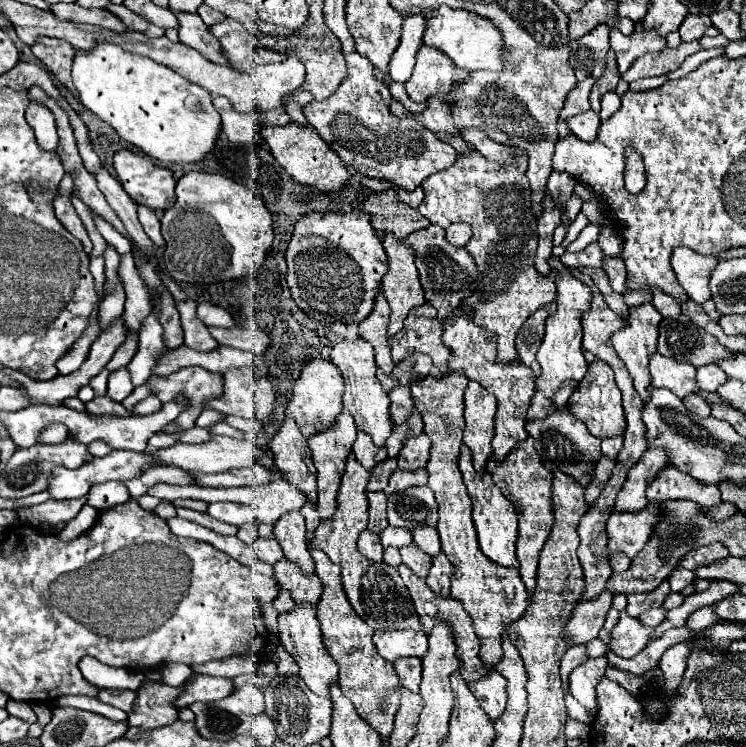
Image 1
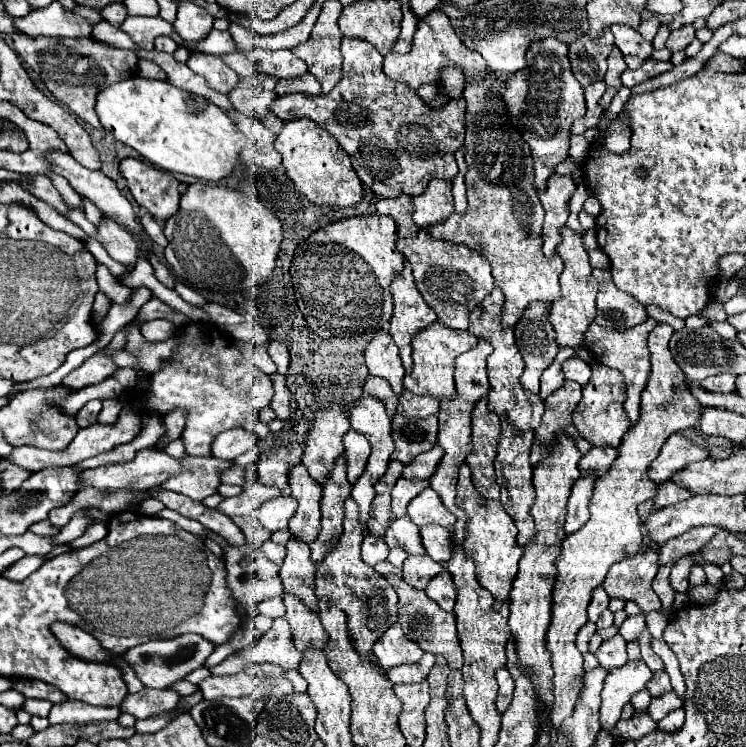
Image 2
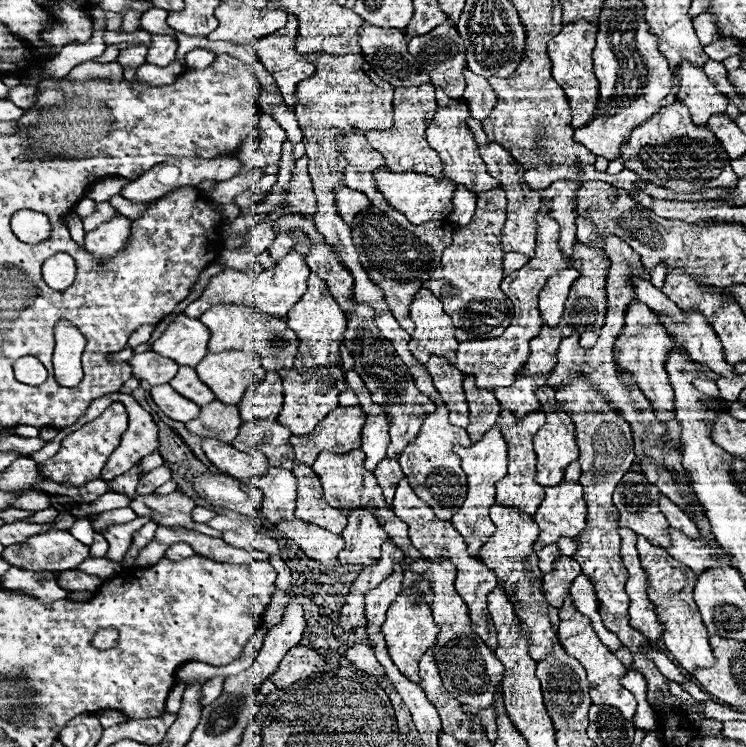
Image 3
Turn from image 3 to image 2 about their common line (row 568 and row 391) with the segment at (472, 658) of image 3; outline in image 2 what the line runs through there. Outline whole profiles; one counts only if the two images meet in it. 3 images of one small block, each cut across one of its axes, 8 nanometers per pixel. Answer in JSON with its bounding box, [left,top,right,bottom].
[404,322,478,400]

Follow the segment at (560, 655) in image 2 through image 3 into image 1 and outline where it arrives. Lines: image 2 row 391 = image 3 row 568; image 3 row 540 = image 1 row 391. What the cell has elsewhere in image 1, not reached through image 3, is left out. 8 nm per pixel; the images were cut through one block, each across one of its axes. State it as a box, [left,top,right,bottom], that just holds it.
[612,304,662,402]

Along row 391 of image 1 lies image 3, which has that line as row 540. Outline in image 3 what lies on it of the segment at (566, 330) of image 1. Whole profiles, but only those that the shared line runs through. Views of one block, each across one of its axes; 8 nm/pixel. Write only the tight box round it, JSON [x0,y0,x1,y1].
[534,482,586,550]

